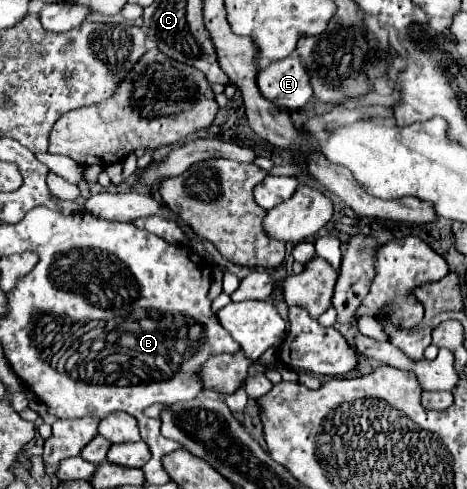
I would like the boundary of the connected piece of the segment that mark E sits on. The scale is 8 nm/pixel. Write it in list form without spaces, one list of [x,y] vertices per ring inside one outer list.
[[[297,55],[273,61],[263,67],[257,75],[257,85],[263,97],[283,105],[289,111],[301,109],[313,95],[309,73]]]

